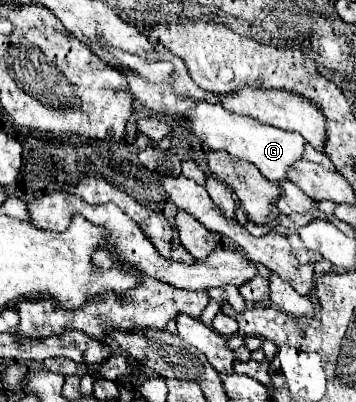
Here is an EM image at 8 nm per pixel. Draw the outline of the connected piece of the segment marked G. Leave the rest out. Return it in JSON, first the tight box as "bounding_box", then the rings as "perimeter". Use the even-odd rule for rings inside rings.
{"bounding_box":[186,102,306,182],"perimeter":[[[198,102],[198,106],[192,112],[188,112],[186,126],[212,150],[226,150],[236,160],[256,164],[258,170],[272,182],[284,182],[288,178],[288,168],[292,168],[294,162],[302,158],[306,146],[306,140],[300,134],[284,132],[280,128],[260,124],[258,120],[224,112],[220,104],[208,104],[208,102]]]}

